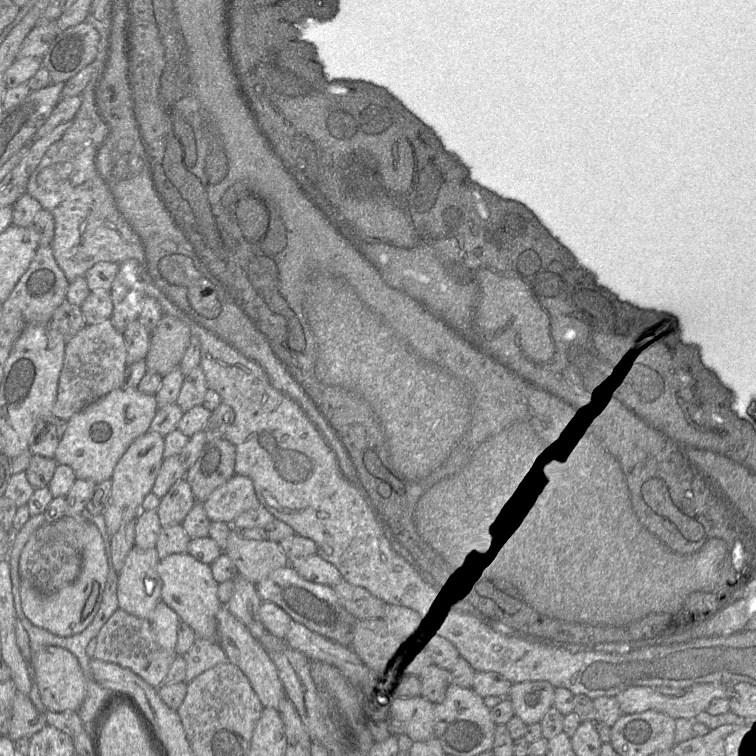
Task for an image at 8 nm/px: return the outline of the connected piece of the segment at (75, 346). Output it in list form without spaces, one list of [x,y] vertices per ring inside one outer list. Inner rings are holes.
[[[110,319],[86,325],[67,341],[60,372],[53,417],[68,421],[74,414],[97,402],[111,391],[122,388],[127,368],[126,343]]]

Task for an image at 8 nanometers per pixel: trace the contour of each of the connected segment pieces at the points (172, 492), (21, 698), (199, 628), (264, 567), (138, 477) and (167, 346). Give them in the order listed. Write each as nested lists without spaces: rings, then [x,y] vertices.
[[[184,477],[160,499],[157,514],[161,526],[181,524],[195,503],[191,487]]]
[[[17,692],[13,700],[12,719],[7,737],[15,741],[30,738],[47,725],[44,712],[34,706],[29,695]]]
[[[177,553],[161,559],[157,572],[162,580],[161,600],[173,609],[198,637],[216,640],[216,615],[223,604],[217,595],[219,583],[213,578],[210,565],[198,561],[189,553]]]
[[[234,528],[223,553],[230,557],[238,574],[254,585],[272,571],[289,565],[288,557],[279,543],[270,539],[246,539]]]
[[[149,431],[137,438],[117,463],[111,478],[110,495],[103,513],[107,531],[111,536],[129,521],[137,519],[142,502],[151,492],[164,460],[163,451],[164,436]]]
[[[164,314],[151,332],[150,346],[145,357],[147,371],[165,376],[179,367],[191,337],[187,324]]]

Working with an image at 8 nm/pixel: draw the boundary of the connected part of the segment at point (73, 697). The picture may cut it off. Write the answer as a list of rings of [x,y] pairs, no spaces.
[[[47,646],[35,656],[31,652],[29,665],[32,670],[32,683],[37,683],[46,709],[53,712],[78,711],[85,698],[87,678],[73,653],[63,647]]]

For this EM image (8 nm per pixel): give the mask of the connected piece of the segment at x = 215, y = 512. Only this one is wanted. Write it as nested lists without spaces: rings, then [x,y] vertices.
[[[237,474],[217,488],[203,505],[211,521],[229,524],[243,512],[261,507],[252,480]]]

